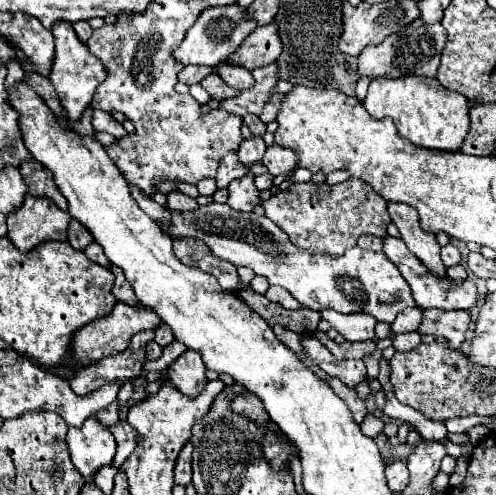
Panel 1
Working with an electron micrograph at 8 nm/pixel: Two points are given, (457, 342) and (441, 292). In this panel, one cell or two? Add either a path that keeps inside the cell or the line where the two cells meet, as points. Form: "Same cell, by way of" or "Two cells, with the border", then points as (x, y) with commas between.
Two cells, with the border (423, 310), (435, 307), (447, 310), (463, 309), (469, 311)

